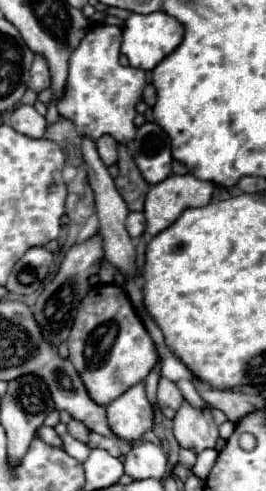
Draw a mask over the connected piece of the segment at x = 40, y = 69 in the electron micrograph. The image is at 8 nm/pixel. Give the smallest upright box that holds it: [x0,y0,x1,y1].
[28,56,50,92]

